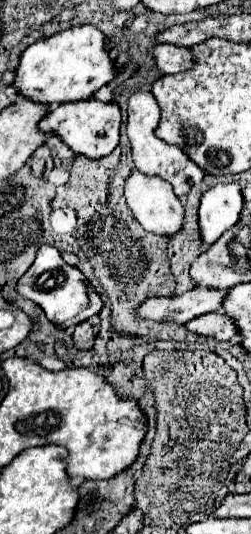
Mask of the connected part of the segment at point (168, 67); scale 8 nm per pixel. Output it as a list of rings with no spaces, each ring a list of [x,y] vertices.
[[[162,43],[162,45],[154,47],[154,55],[156,55],[156,63],[164,75],[186,71],[194,63],[194,55],[192,55],[190,47],[176,47],[170,43]]]

